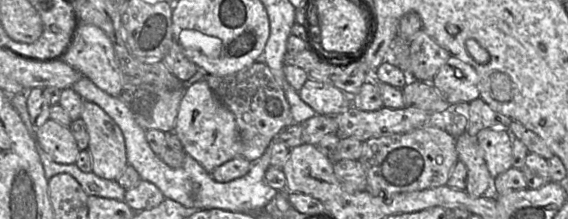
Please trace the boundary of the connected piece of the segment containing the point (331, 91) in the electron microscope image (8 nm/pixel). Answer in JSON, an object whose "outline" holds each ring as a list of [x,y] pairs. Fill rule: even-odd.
{"outline":[[[311,78],[307,79],[298,93],[320,115],[336,116],[351,105],[351,96],[331,84]]]}

